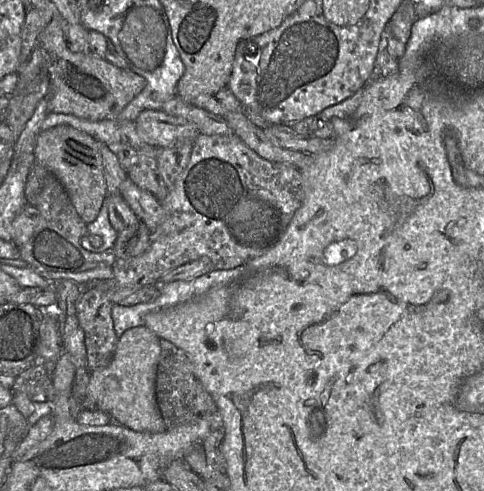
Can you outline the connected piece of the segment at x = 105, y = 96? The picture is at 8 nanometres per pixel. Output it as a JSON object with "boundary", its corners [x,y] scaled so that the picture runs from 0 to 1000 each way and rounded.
{"boundary":[[[110,35],[81,73],[91,143],[101,155],[99,224],[186,246],[240,242],[302,175],[302,161],[236,134],[190,108],[153,108],[138,96],[122,37]]]}

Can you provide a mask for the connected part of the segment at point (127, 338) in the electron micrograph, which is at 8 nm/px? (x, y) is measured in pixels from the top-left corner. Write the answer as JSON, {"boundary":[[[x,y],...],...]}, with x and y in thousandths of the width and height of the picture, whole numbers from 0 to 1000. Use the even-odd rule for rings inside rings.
{"boundary":[[[293,662],[260,672],[244,690],[227,741],[186,758],[171,833],[223,841],[233,859],[285,880],[331,882],[343,866],[324,823],[320,780],[333,719],[331,688]]]}

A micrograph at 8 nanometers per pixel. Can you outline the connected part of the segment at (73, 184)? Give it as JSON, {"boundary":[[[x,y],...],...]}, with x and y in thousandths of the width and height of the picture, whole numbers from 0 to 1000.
{"boundary":[[[138,255],[83,267],[72,293],[72,330],[52,375],[50,395],[56,415],[70,420],[87,387],[95,344],[130,377],[165,444],[178,456],[192,452],[223,395],[207,291],[180,271]]]}

